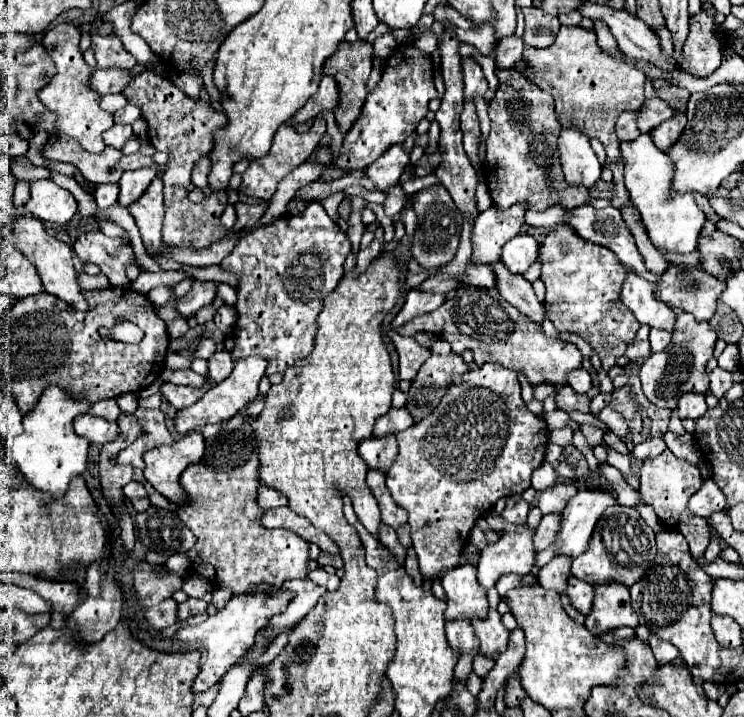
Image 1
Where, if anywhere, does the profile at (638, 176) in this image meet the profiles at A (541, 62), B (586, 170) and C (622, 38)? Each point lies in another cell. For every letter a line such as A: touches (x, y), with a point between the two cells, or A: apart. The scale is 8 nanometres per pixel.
A: touches (619, 150)
B: apart
C: apart

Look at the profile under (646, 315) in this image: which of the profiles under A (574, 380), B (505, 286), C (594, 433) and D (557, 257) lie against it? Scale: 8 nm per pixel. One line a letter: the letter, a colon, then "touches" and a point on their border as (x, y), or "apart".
A: apart
B: apart
C: apart
D: touches (624, 303)

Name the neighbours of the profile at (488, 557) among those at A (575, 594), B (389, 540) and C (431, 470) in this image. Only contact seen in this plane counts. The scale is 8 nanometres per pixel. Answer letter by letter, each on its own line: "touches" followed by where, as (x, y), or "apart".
A: apart
B: apart
C: touches (469, 532)

